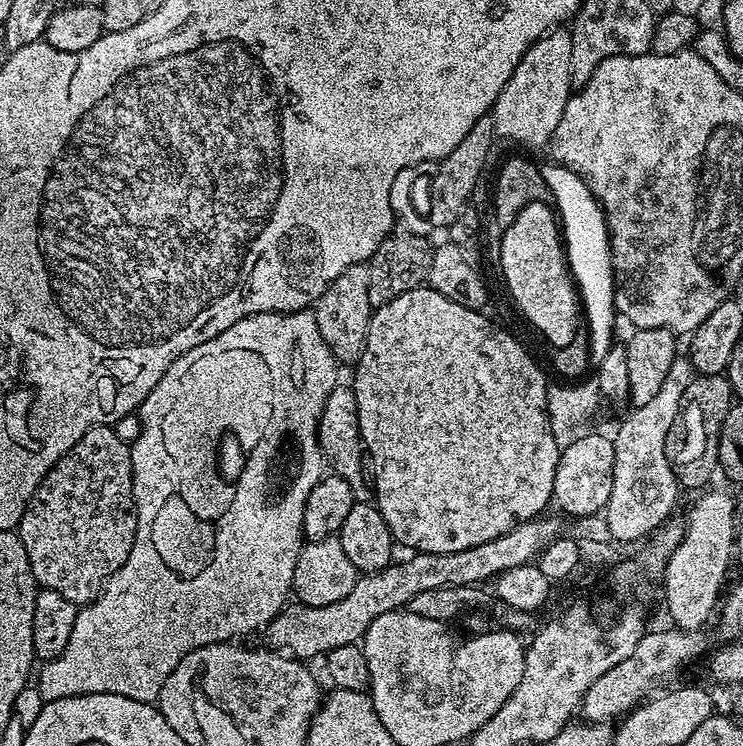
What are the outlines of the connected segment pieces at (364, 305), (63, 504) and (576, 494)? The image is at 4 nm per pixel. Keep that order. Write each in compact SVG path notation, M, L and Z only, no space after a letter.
M370 263L355 264L334 278L334 282L324 291L322 298L314 305L318 328L326 346L341 364L359 364L366 350L366 334L370 334L370 322L374 311L370 302Z
M107 424L96 425L48 471L46 478L42 478L38 490L34 490L34 494L22 514L18 525L18 535L22 546L26 546L26 558L30 558L30 570L40 588L58 590L58 594L62 594L62 598L70 598L70 602L74 602L77 606L91 604L99 597L105 582L124 565L126 558L130 558L130 550L134 546L134 538L136 537L136 499L132 485L132 449L125 440L118 438L115 427Z
M592 430L586 436L579 438L578 442L571 443L567 448L560 450L560 461L554 474L552 499L555 507L560 507L559 511L565 517L567 517L566 515L569 518L595 516L603 513L604 507L610 502L610 486L614 482L614 446L612 441L611 435L603 436L602 433Z

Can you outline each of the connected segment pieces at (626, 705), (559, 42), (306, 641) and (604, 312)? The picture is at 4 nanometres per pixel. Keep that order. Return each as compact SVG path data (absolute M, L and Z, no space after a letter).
M669 627L669 632L645 631L638 642L634 654L618 662L611 670L606 670L590 690L586 690L582 705L583 719L588 722L616 722L633 708L649 699L657 691L656 680L672 676L683 664L688 664L700 652L700 632L681 632L679 628Z
M561 26L540 36L522 54L522 62L510 74L510 82L498 94L490 113L497 137L505 136L516 144L547 145L551 141L558 122L562 122L562 110L566 110L568 97L574 91L570 74L571 45L571 31Z
M548 515L535 516L514 526L514 530L506 530L502 538L482 542L482 546L474 546L470 550L454 550L450 554L417 552L409 555L405 564L393 562L380 572L361 575L354 590L342 598L342 602L309 608L289 607L263 628L263 647L273 652L283 652L285 656L297 660L312 662L315 656L327 657L328 652L338 650L338 646L360 644L374 618L407 609L412 600L422 594L422 590L438 590L442 586L484 586L487 580L488 583L495 581L506 570L514 570L514 566L533 563L546 550L546 546L550 546L550 542L562 535L561 517Z
M546 160L540 164L540 173L550 187L552 202L561 223L565 259L568 261L569 271L577 287L577 295L581 301L588 330L589 363L596 367L612 349L615 339L614 322L618 320L608 226L600 204L591 194L589 187L574 174L571 168L557 164L553 160Z

